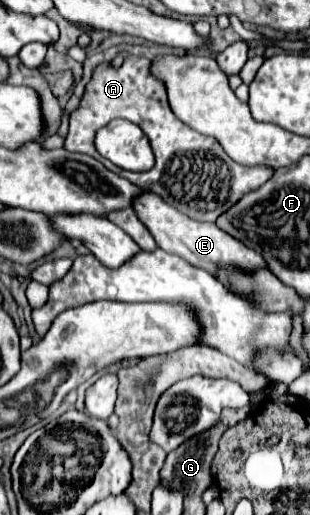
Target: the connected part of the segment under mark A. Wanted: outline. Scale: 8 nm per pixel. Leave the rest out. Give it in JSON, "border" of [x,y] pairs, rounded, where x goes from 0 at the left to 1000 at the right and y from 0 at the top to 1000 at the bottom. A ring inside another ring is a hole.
{"border":[[[410,101],[390,109],[390,132],[306,132],[255,210],[229,217],[223,260],[210,268],[210,287],[223,295],[261,295],[300,303],[319,315],[339,315],[339,307],[319,303],[319,295],[300,287],[306,252],[365,229],[403,229],[448,241],[500,295],[500,322],[474,334],[403,334],[397,346],[423,350],[461,369],[500,373],[539,396],[642,431],[694,431],[694,423],[732,412],[784,377],[835,365],[881,342],[881,326],[784,326],[784,318],[758,318],[694,268],[655,264],[597,245],[552,217],[526,159],[481,144],[487,120]]]}

